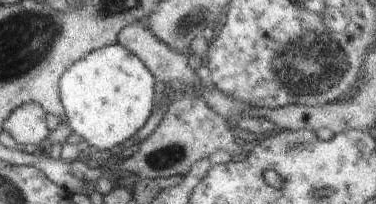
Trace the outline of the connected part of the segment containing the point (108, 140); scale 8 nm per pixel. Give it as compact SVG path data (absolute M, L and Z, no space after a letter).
M119 43L100 48L74 62L61 76L60 101L73 138L102 151L124 143L152 114L156 80L152 72Z

